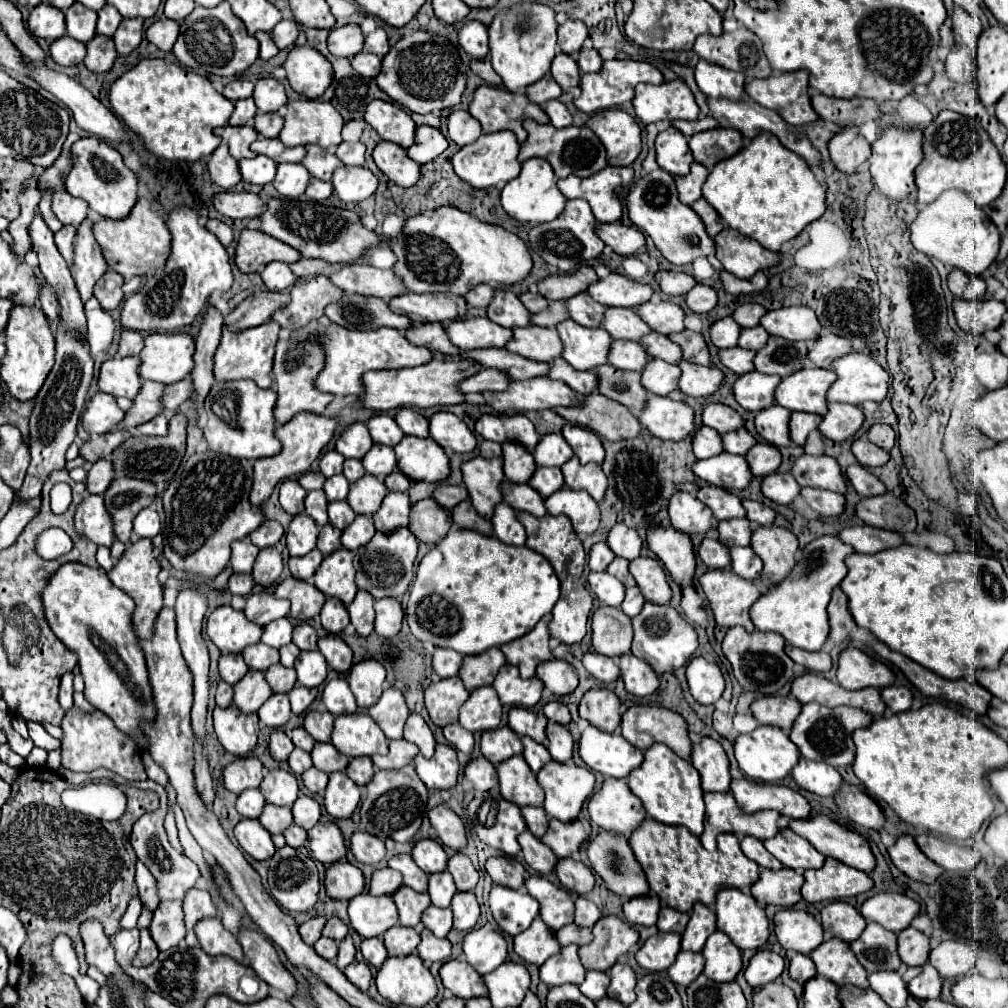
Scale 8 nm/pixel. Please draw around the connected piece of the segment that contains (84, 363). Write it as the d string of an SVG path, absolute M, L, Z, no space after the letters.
M37 214L33 224L31 224L31 238L33 238L33 250L39 256L39 270L47 284L53 286L57 300L61 304L61 322L57 326L57 356L55 356L55 366L49 372L41 392L35 396L35 408L31 414L31 464L23 482L23 488L17 492L17 500L25 502L31 498L37 498L41 494L41 488L49 474L53 470L65 470L65 452L69 444L77 436L77 424L79 418L85 410L85 400L89 394L89 386L93 380L93 358L89 354L89 344L87 344L87 320L83 312L83 302L79 298L79 292L75 288L75 282L71 278L69 266L59 254L55 242L53 242L53 232L47 228L43 218Z

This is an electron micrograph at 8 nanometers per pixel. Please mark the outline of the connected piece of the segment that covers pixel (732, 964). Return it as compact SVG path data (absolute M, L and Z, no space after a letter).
M719 930L707 938L703 956L705 956L703 974L715 982L733 982L739 970L743 968L741 950L729 940L725 932Z

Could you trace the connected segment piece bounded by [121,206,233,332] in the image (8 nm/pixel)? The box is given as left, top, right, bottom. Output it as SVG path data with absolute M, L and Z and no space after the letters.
M175 206L167 216L171 230L171 254L161 272L147 280L145 286L125 300L121 310L121 324L129 330L151 332L179 332L203 312L213 292L227 292L233 284L231 264L225 246L203 224L197 210L189 206Z

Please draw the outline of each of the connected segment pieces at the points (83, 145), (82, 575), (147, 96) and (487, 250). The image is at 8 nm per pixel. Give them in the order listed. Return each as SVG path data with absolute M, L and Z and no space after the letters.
M81 138L71 146L73 154L73 168L65 178L65 188L71 196L77 196L89 204L99 216L109 220L123 220L129 216L131 208L137 204L137 178L135 174L123 164L121 154L111 148L107 142L99 138Z
M69 562L57 570L57 574L49 580L49 584L43 590L43 604L45 604L45 616L49 620L51 630L55 636L71 648L79 658L79 670L85 680L85 698L103 714L107 714L115 726L131 740L139 742L139 748L147 748L147 736L141 728L143 722L155 720L155 704L153 704L153 692L149 686L149 672L145 664L145 654L141 652L139 638L133 632L133 598L121 592L113 586L107 572L103 568L89 568L79 562Z
M141 60L113 82L109 98L115 114L141 136L145 148L167 160L207 159L221 144L213 128L225 126L233 112L233 102L219 94L205 76L179 64L165 64L165 60Z
M441 206L431 216L409 218L403 234L393 238L389 246L399 258L393 268L395 274L417 294L451 292L465 296L481 282L513 286L525 280L533 268L531 254L519 236L451 206Z

